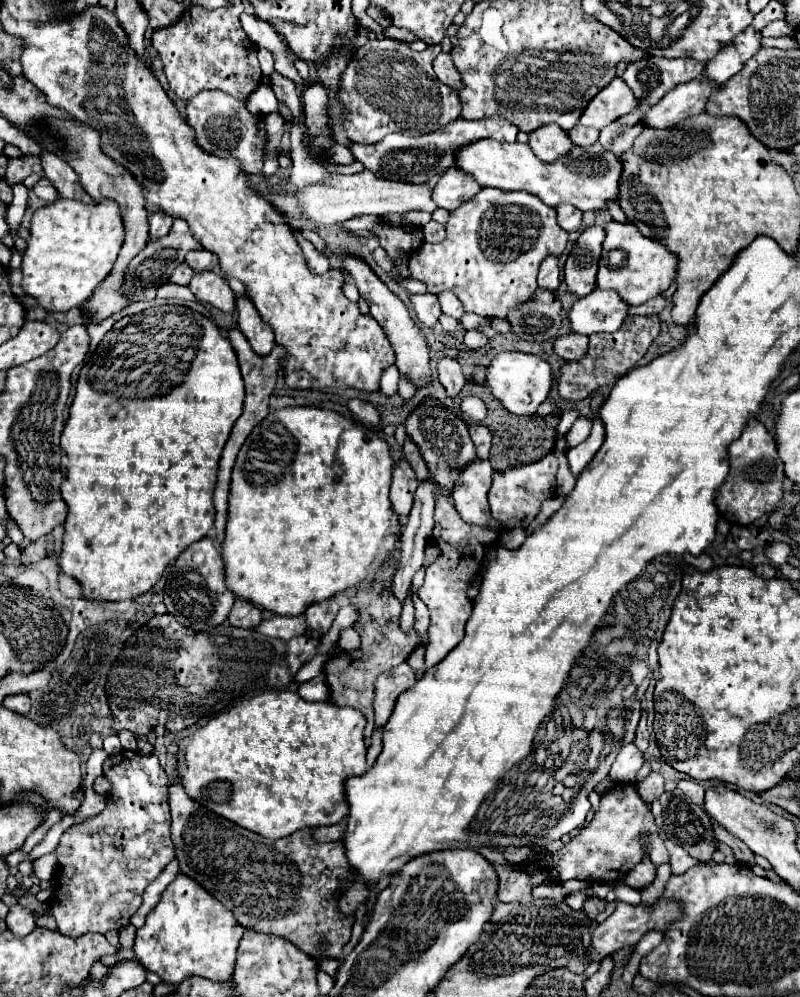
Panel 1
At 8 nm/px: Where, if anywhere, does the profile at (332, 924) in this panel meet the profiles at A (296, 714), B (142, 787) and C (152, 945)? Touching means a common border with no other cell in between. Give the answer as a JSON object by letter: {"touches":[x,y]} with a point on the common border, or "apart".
{"A":{"touches":[233,821]},"B":{"touches":[171,822]},"C":{"touches":[214,897]}}

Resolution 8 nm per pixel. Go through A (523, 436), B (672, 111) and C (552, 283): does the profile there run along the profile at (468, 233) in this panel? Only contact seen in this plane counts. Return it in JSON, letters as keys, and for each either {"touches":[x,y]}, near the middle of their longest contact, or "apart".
{"A":"apart","B":"apart","C":{"touches":[539,267]}}

